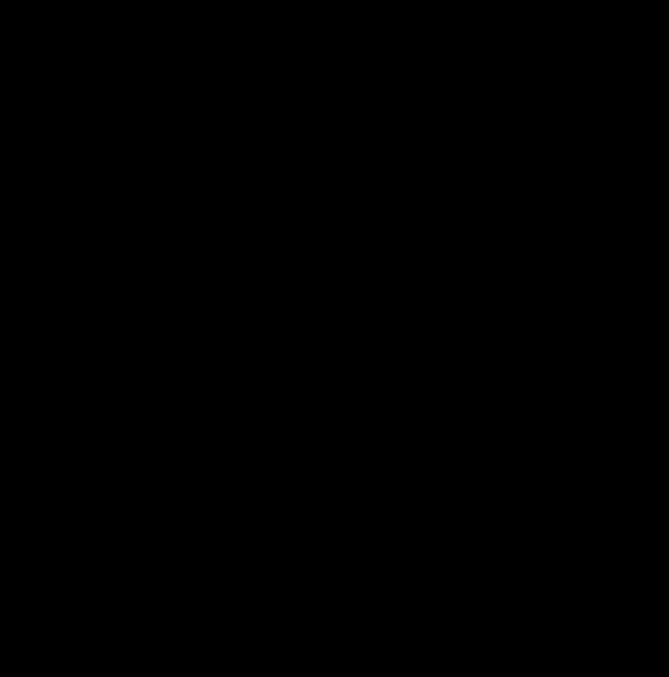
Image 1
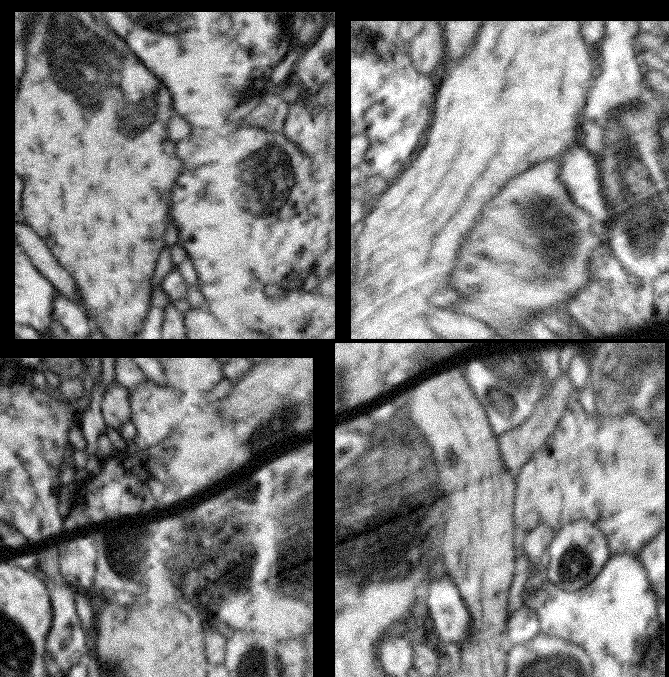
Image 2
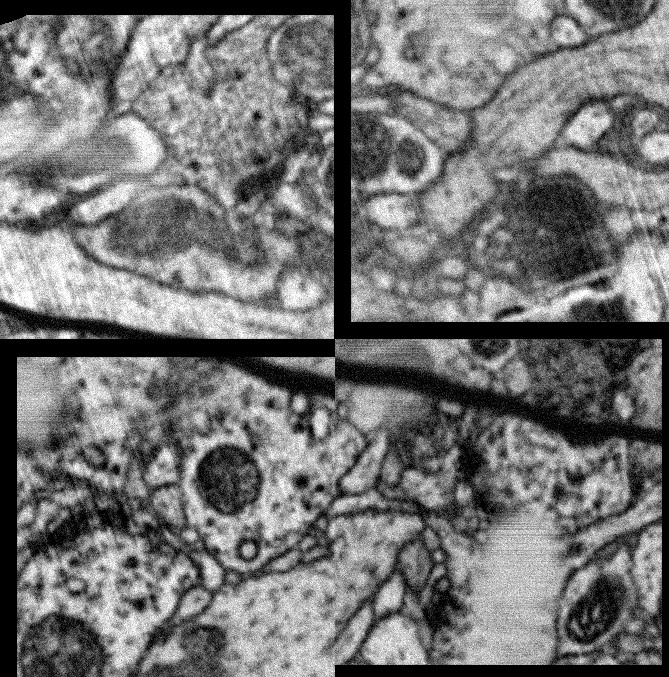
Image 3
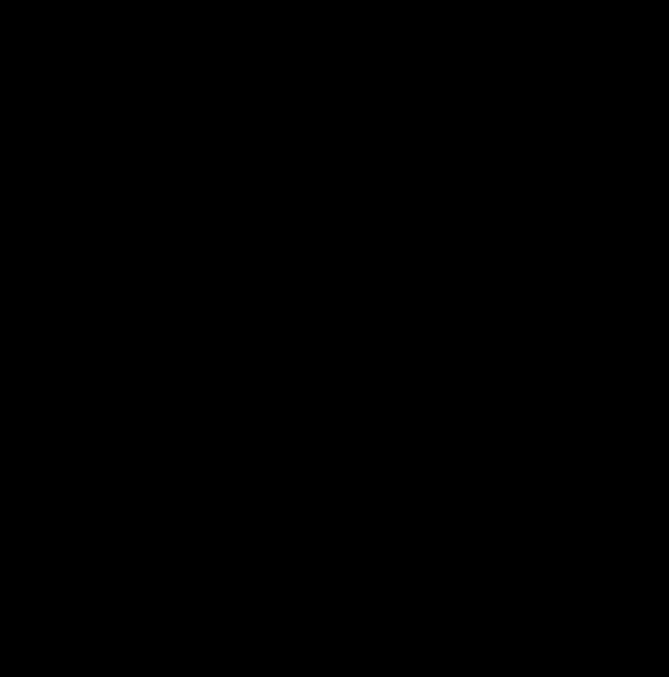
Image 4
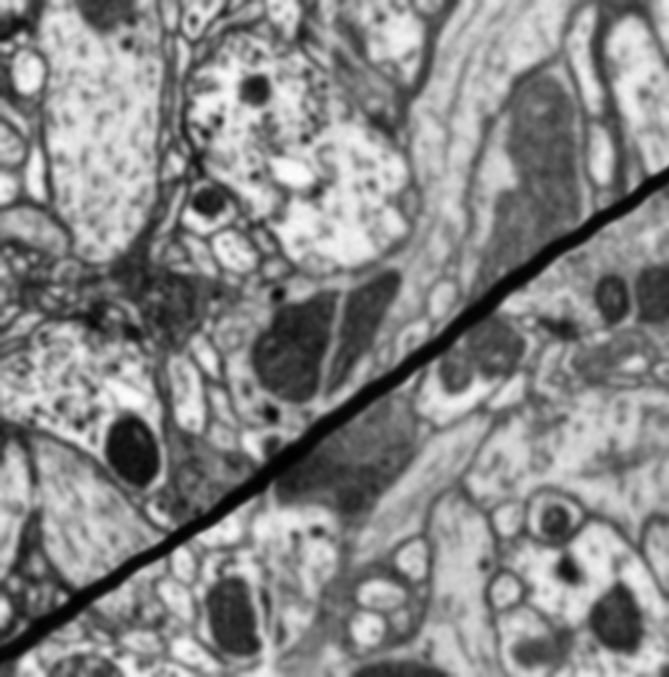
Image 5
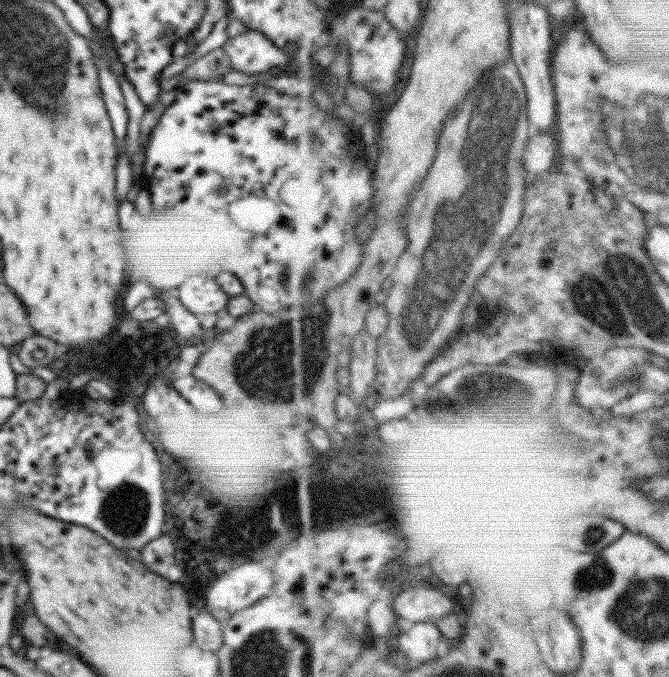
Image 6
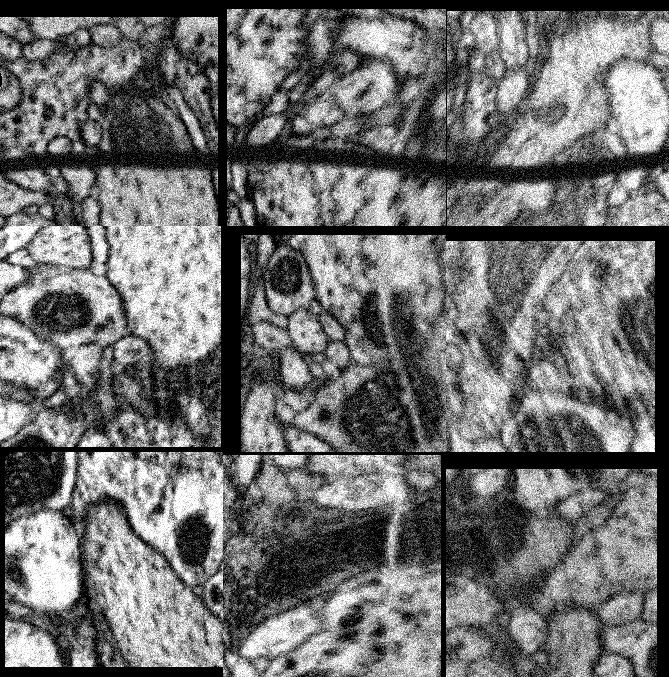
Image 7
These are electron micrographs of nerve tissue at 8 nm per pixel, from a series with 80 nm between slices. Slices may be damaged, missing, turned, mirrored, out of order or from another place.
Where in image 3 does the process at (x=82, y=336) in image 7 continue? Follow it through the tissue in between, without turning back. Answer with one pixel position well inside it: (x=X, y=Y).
(x=415, y=562)

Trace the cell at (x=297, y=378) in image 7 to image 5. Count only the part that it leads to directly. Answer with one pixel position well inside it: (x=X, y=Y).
(x=198, y=252)

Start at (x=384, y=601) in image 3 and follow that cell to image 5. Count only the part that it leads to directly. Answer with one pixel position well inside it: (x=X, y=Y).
(x=34, y=177)

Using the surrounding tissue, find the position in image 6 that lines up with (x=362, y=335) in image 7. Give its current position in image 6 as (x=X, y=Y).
(x=269, y=292)

